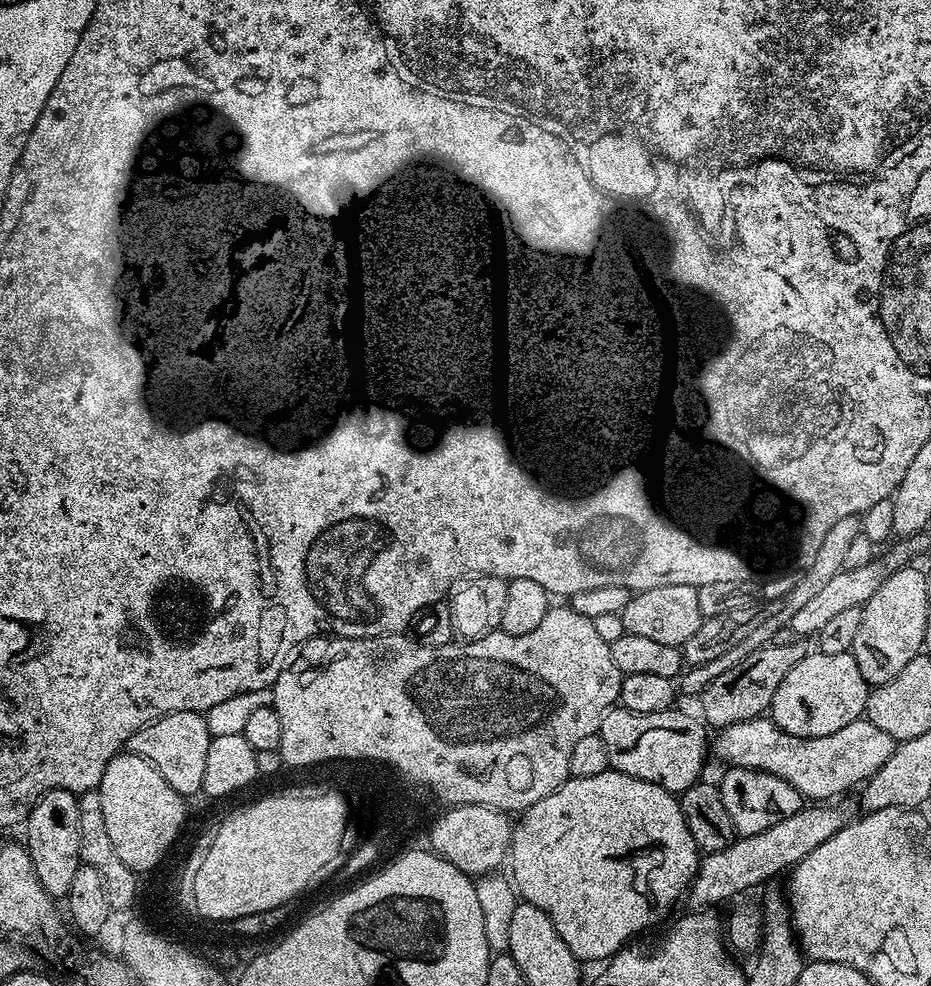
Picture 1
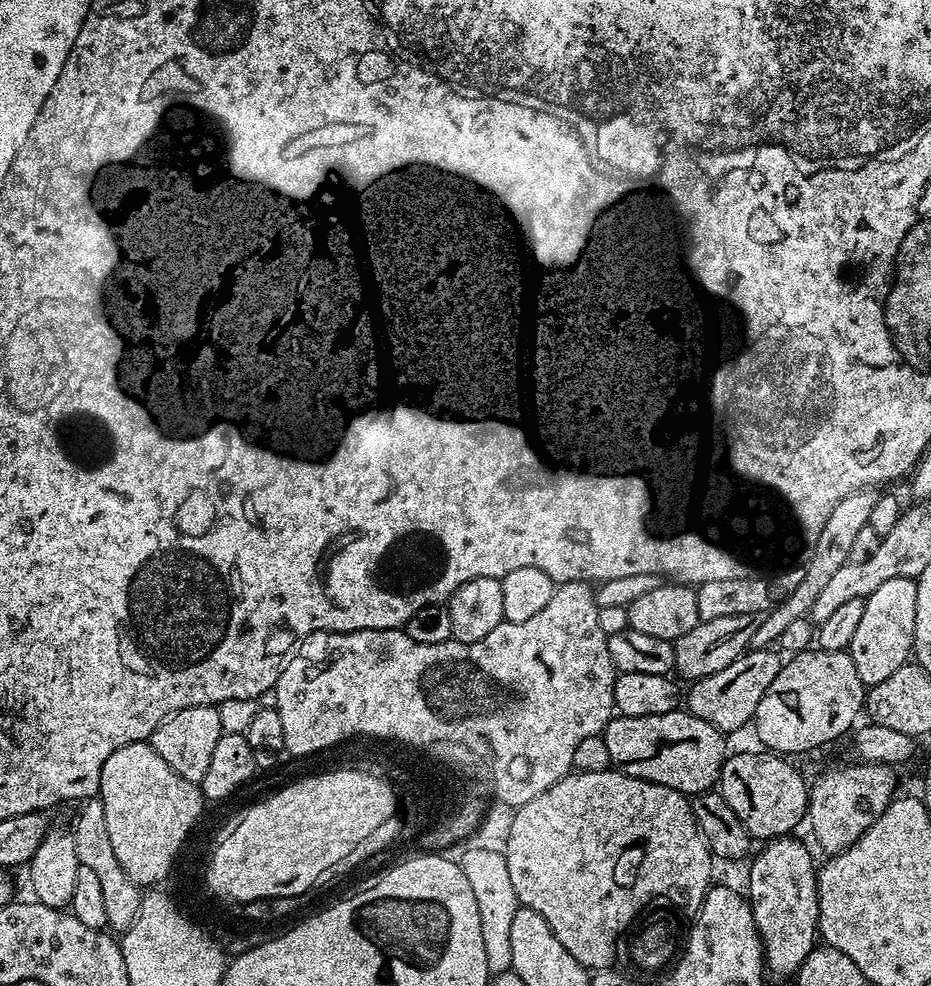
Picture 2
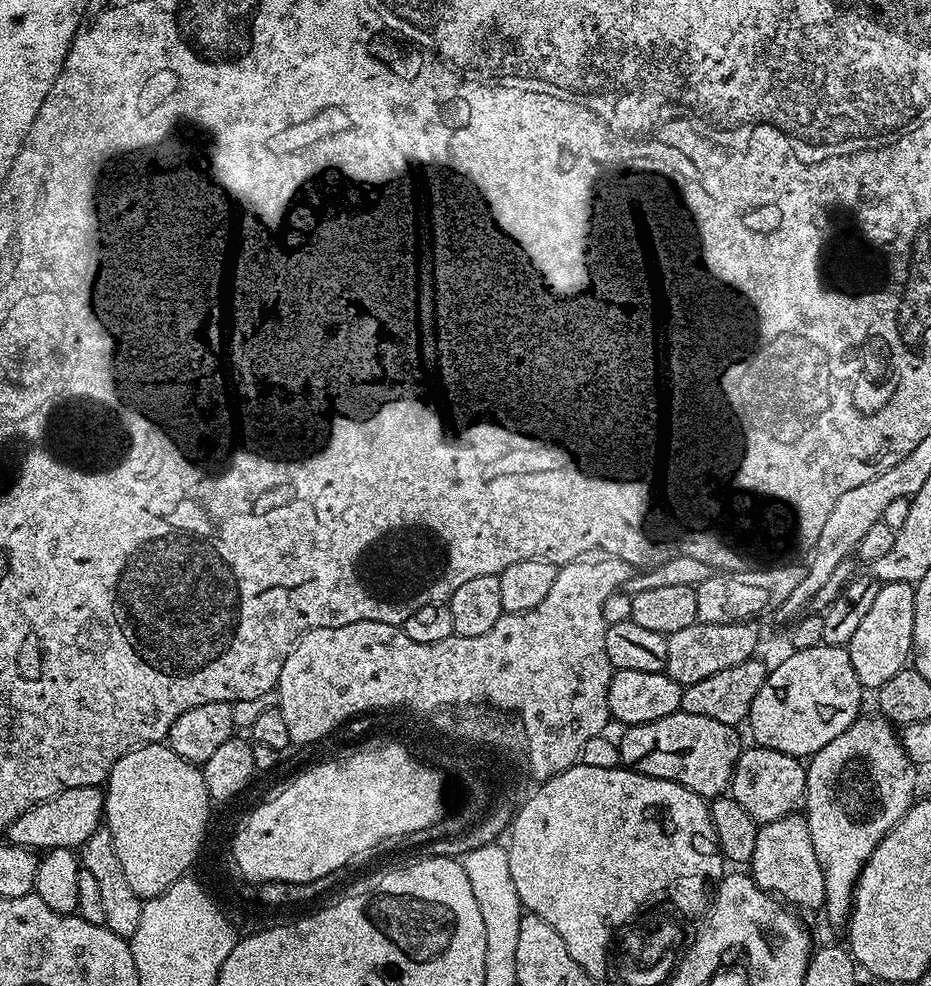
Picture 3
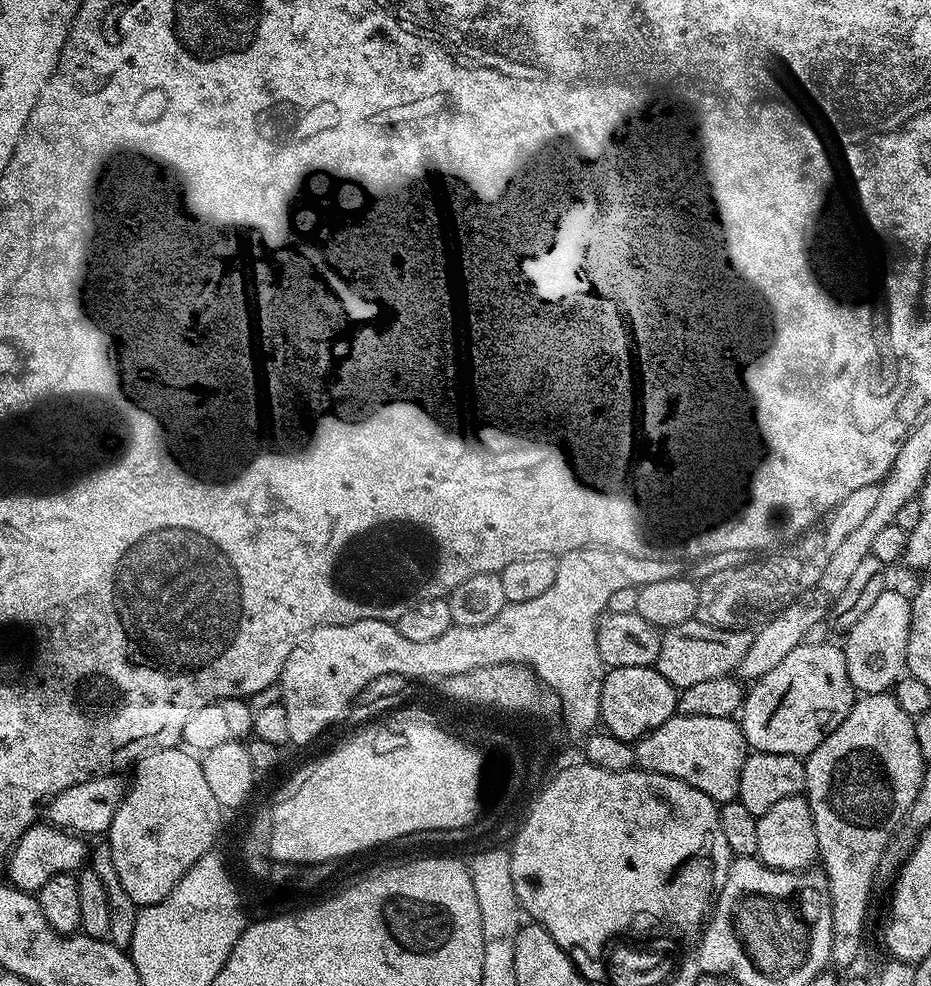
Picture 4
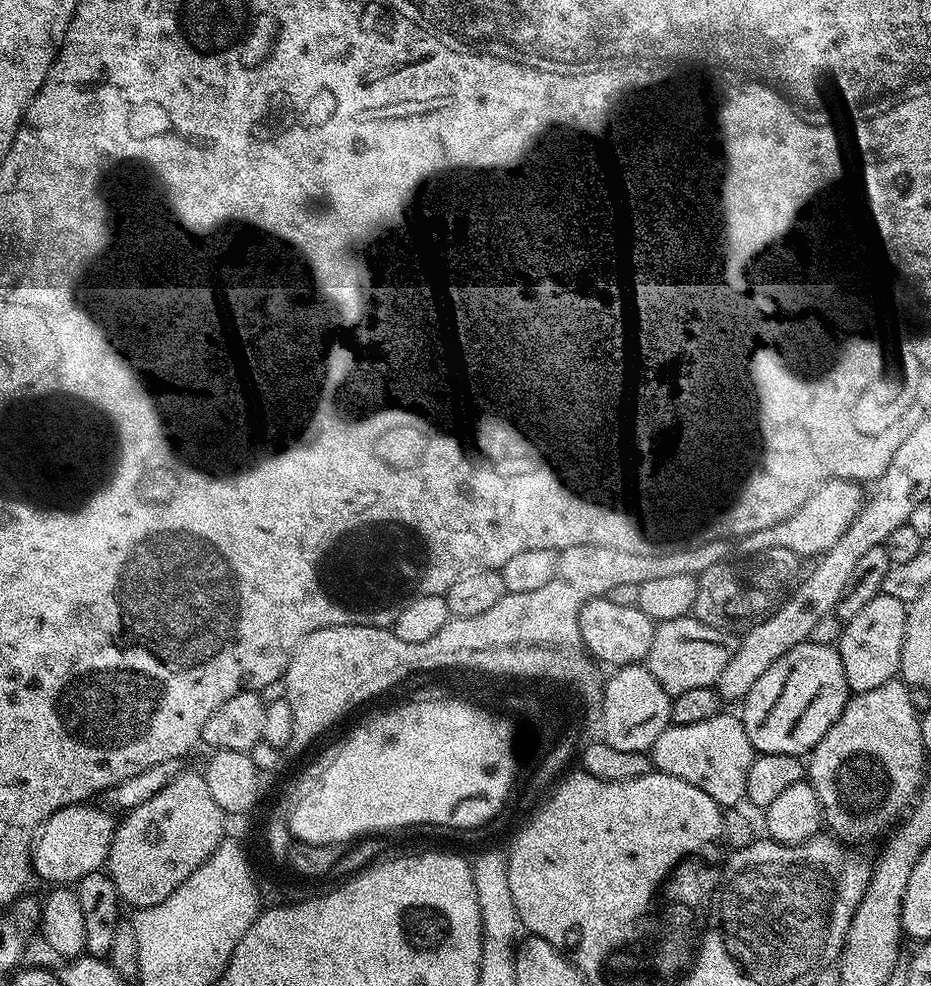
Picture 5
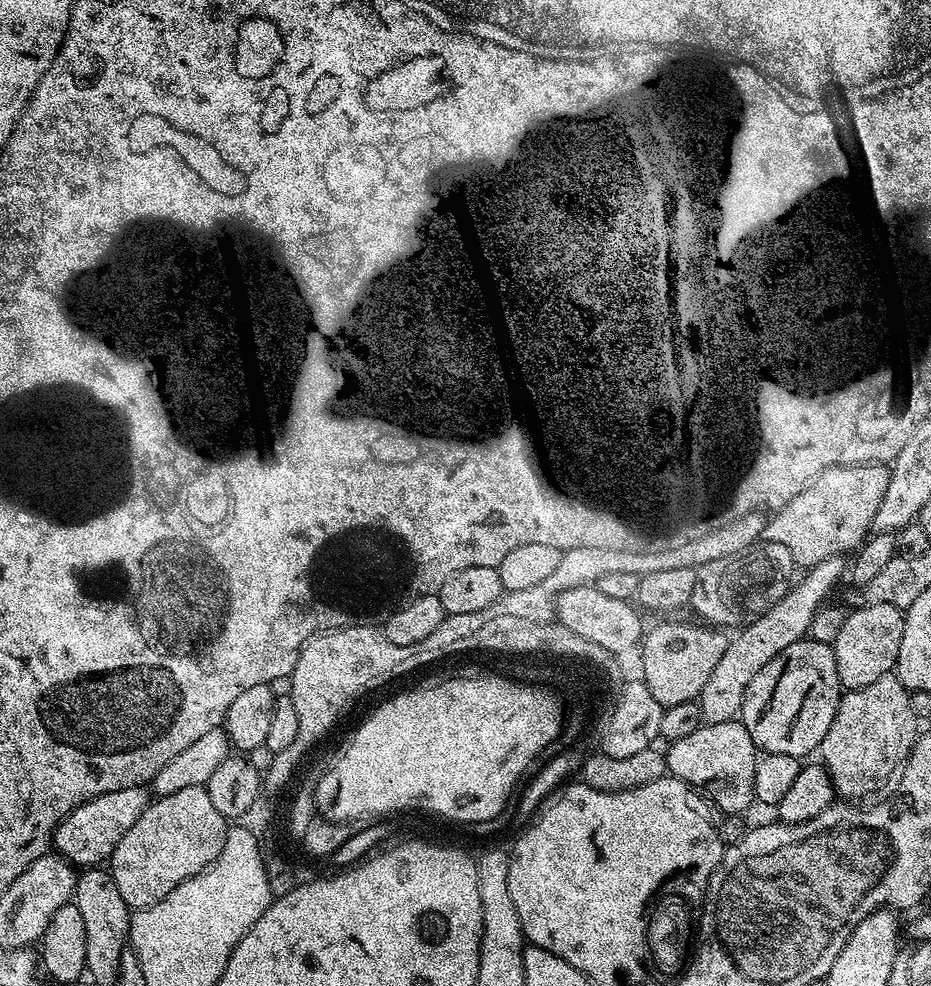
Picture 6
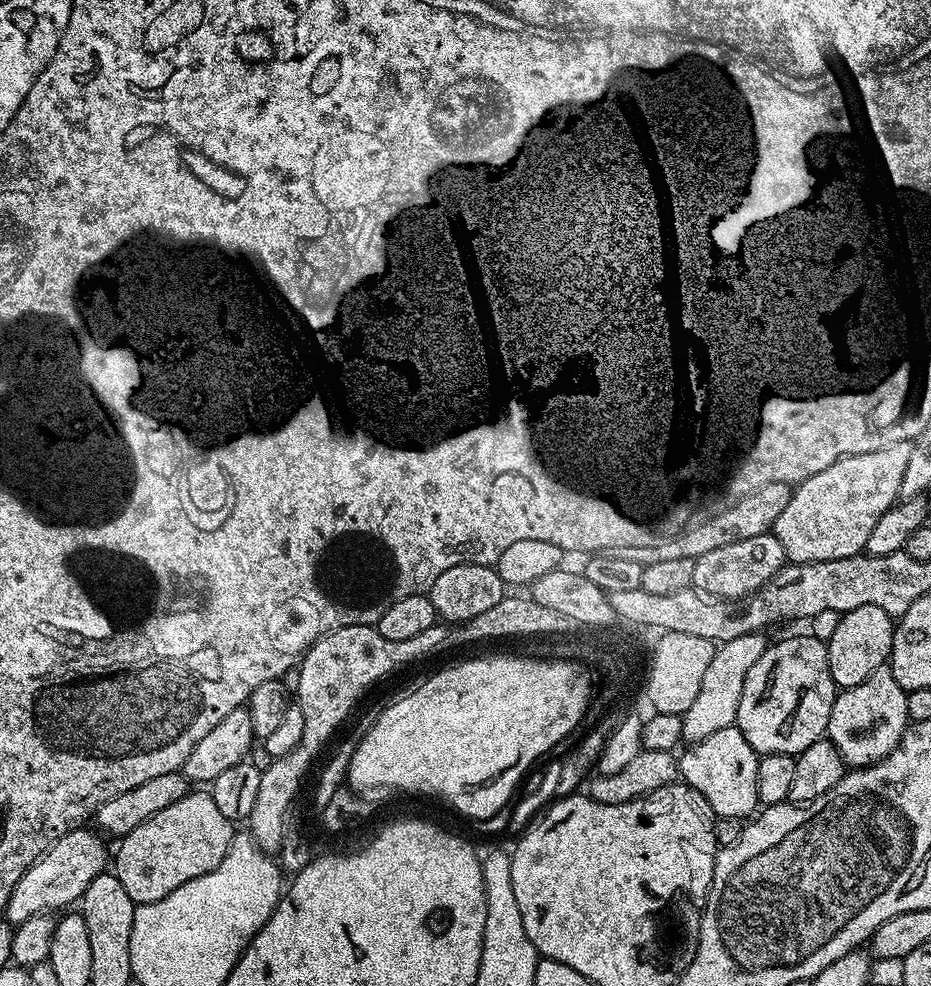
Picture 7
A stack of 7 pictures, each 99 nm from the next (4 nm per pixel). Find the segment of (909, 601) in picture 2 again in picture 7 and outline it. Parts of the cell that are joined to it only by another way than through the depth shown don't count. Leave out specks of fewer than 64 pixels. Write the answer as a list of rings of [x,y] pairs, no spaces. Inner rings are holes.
[[[858,606],[858,610],[843,613],[834,634],[830,634],[826,641],[830,674],[837,689],[856,687],[859,683],[865,682],[874,670],[883,669],[892,655],[895,633],[896,624],[893,617],[888,616],[886,610],[878,606]]]

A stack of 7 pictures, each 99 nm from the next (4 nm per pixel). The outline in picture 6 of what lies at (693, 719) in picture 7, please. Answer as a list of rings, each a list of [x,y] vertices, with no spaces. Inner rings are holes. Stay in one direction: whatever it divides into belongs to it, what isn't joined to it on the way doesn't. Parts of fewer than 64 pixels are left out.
[[[831,556],[826,558],[820,564],[815,564],[813,568],[807,569],[803,575],[804,581],[801,584],[800,581],[793,583],[789,592],[769,612],[759,616],[753,624],[745,624],[743,628],[739,629],[729,639],[726,646],[726,654],[722,654],[722,659],[719,660],[718,666],[714,666],[714,674],[710,674],[710,679],[707,680],[706,686],[702,686],[702,694],[698,703],[700,706],[700,719],[703,723],[730,722],[740,716],[740,711],[746,698],[746,690],[750,686],[750,682],[754,682],[754,674],[758,674],[758,670],[762,670],[762,666],[766,666],[766,662],[770,662],[770,658],[778,658],[778,654],[782,654],[782,650],[786,650],[786,646],[790,646],[794,642],[803,640],[808,636],[810,622],[814,618],[814,614],[829,599],[827,596],[831,594],[832,587],[843,576],[845,579],[845,557]]]

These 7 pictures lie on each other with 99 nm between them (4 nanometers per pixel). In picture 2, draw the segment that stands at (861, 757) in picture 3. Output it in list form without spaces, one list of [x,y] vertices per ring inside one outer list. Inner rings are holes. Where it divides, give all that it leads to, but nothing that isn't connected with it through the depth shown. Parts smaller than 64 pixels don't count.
[[[859,762],[822,773],[809,787],[808,827],[826,854],[844,852],[888,809],[896,788],[891,765]]]

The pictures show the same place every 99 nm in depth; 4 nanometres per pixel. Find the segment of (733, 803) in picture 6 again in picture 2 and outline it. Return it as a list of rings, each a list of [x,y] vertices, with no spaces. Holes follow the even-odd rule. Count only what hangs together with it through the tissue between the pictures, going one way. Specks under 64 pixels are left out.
[[[687,710],[650,714],[646,718],[613,715],[602,733],[612,768],[685,794],[709,791],[719,781],[726,759],[725,733]]]

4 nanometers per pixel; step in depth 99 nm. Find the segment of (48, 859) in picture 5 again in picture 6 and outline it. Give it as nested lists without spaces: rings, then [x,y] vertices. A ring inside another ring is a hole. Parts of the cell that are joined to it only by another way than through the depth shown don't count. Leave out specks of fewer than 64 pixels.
[[[147,787],[114,790],[98,798],[80,804],[72,813],[56,826],[52,836],[55,851],[73,866],[100,866],[111,861],[112,852],[122,842],[122,834],[142,818],[148,809],[150,792]]]

